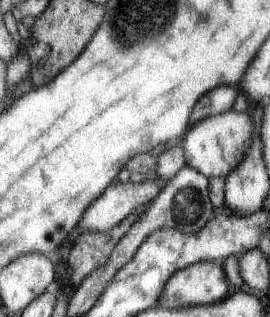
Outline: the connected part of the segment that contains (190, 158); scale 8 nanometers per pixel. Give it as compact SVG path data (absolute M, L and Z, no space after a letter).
M228 112L204 118L190 125L181 139L185 163L208 178L226 178L246 157L254 141L254 123L246 112Z

